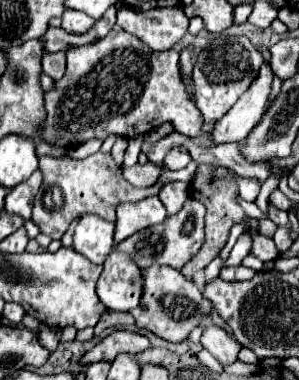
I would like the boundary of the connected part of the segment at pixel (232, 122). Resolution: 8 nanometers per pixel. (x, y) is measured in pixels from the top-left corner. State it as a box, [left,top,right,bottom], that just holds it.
[211,64,273,144]

